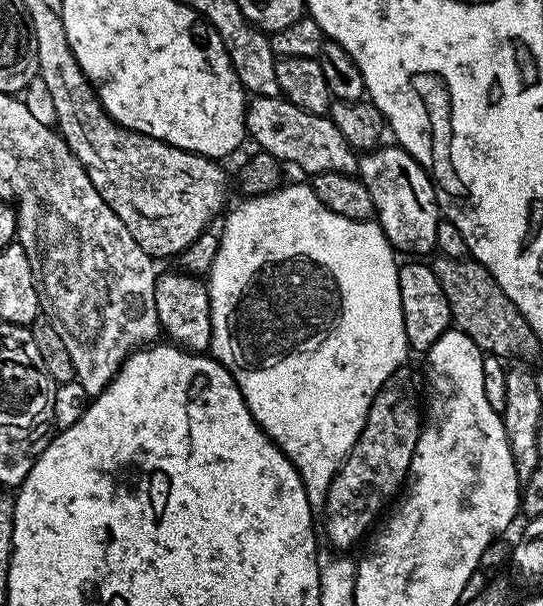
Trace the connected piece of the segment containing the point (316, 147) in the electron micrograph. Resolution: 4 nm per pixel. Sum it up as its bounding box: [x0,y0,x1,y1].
[246,95,359,177]

